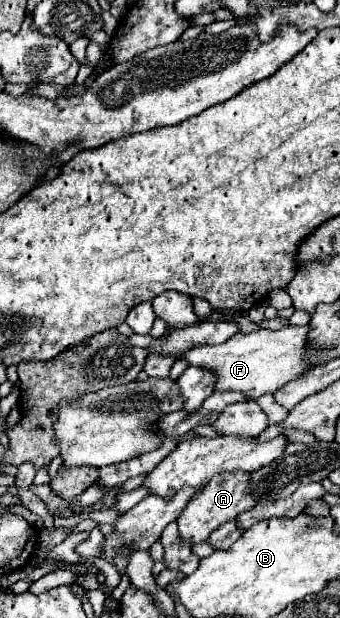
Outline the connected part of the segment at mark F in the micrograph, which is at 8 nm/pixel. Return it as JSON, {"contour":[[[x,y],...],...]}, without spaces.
{"contour":[[[291,324],[283,326],[281,330],[259,328],[251,334],[237,334],[223,344],[189,348],[189,352],[181,352],[181,356],[175,356],[175,360],[187,360],[189,366],[213,372],[217,376],[213,392],[239,392],[245,396],[245,400],[257,400],[259,396],[275,392],[311,368],[303,360],[307,348],[307,332],[309,326]]]}

